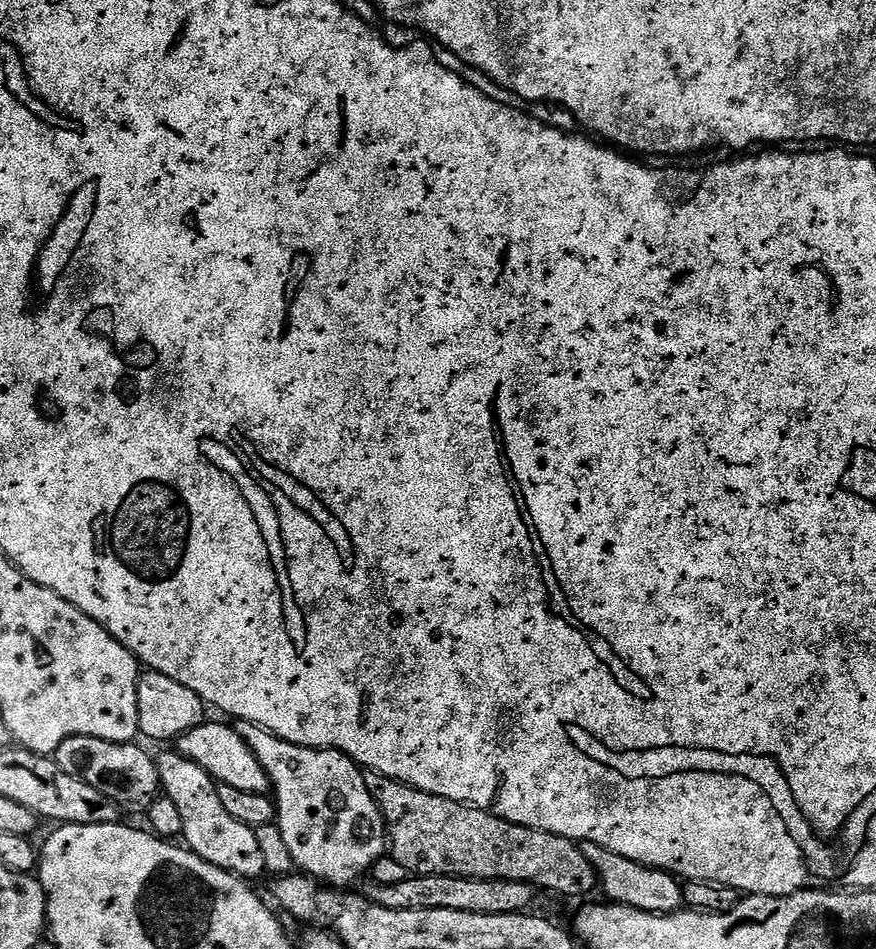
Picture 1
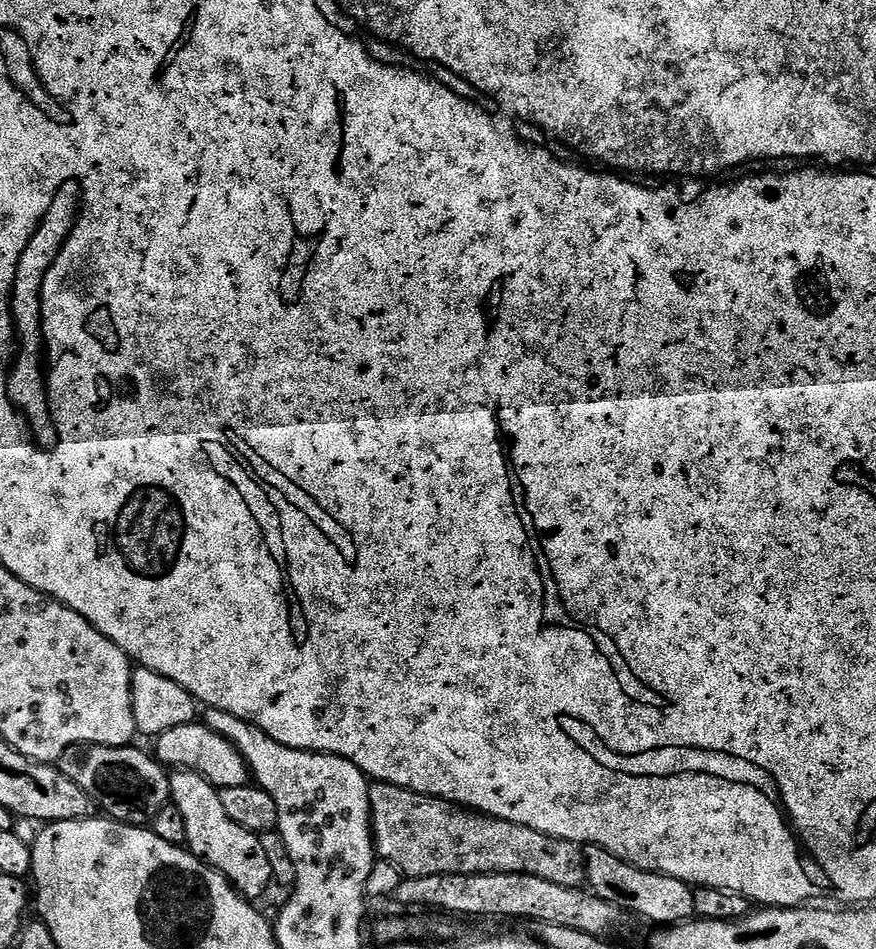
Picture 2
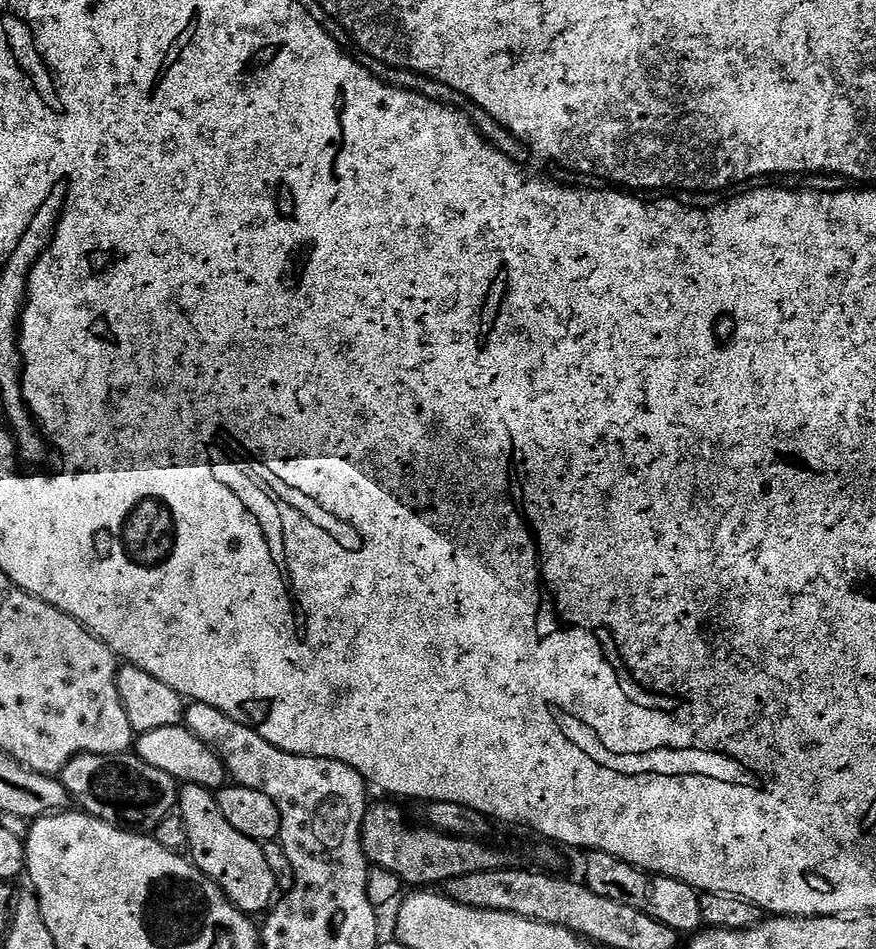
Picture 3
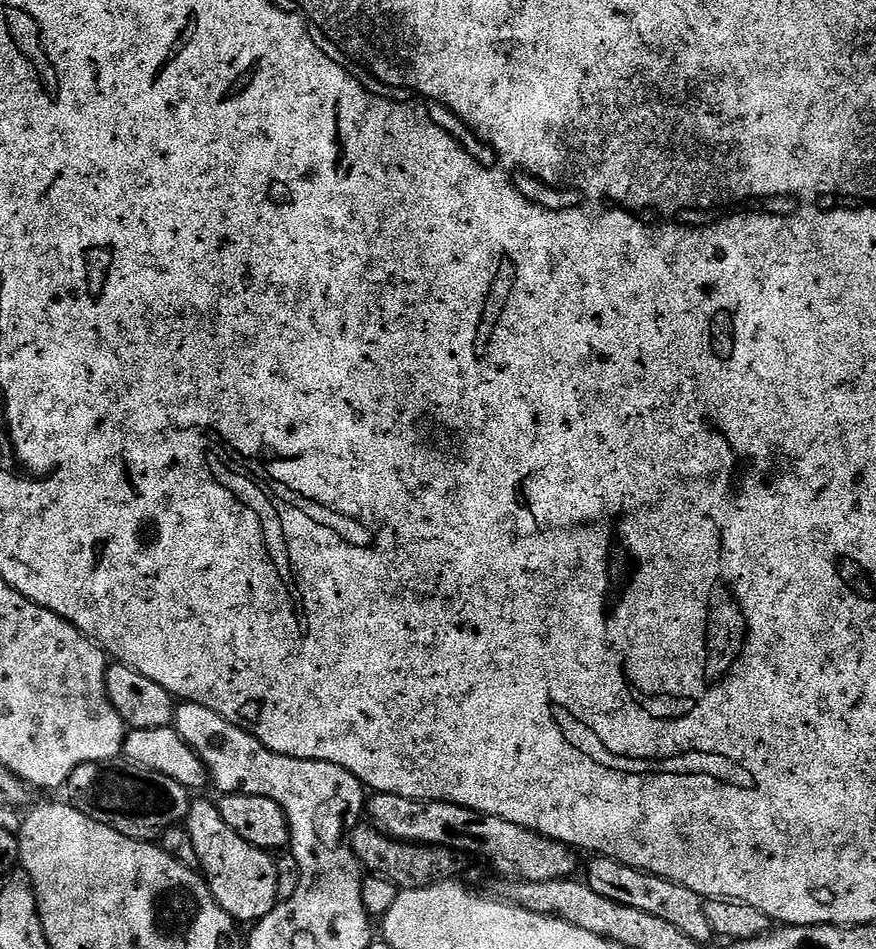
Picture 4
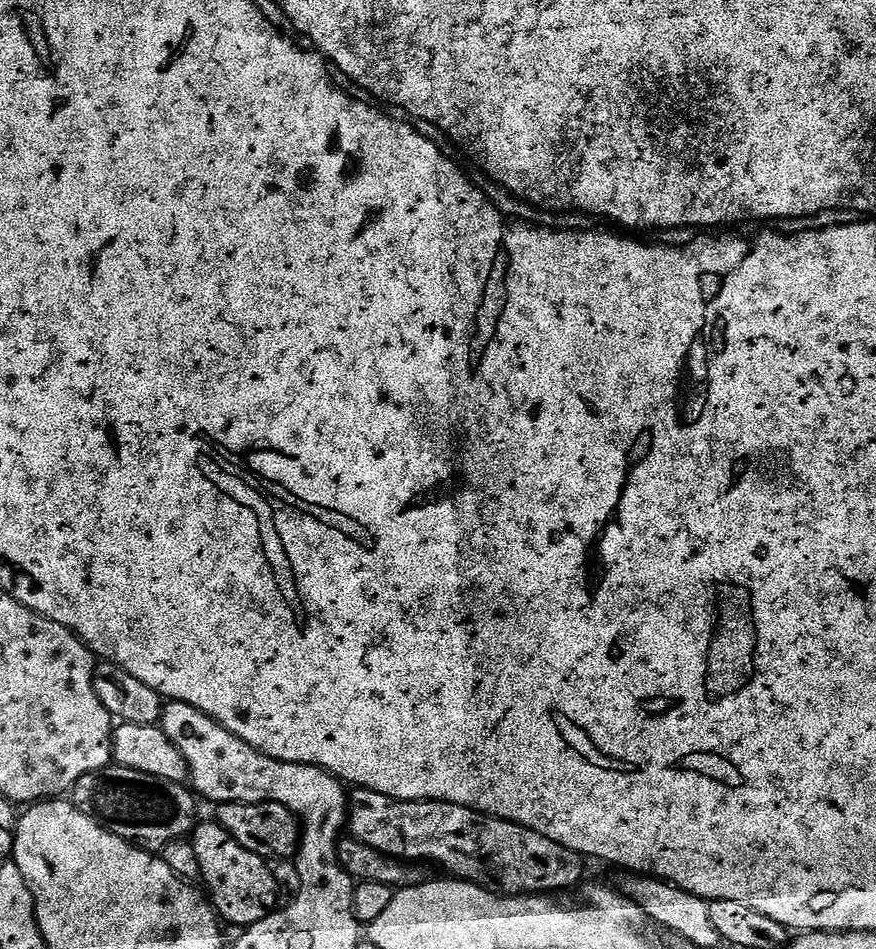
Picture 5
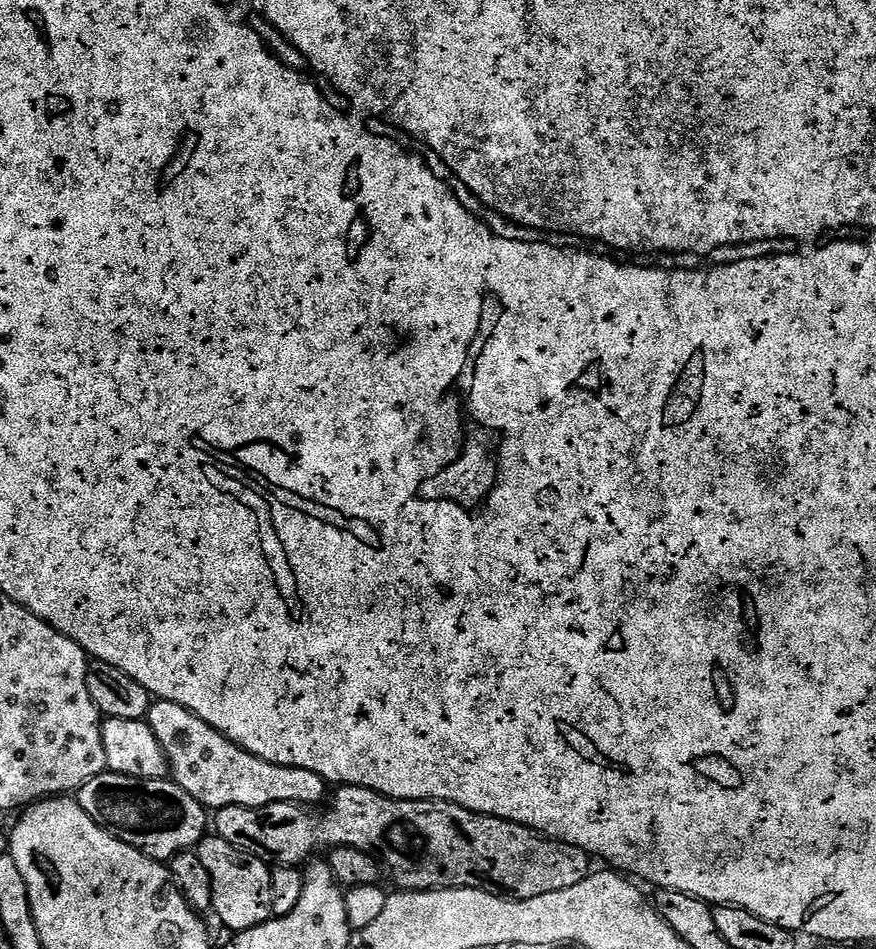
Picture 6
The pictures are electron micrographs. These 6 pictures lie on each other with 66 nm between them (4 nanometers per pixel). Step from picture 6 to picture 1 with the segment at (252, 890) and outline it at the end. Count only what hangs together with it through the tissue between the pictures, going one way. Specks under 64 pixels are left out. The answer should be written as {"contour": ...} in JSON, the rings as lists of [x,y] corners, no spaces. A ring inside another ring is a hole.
{"contour":[[[175,750],[157,755],[155,761],[163,795],[174,802],[182,817],[182,840],[188,851],[242,880],[256,882],[259,876],[263,877],[264,863],[256,829],[238,822],[238,818],[226,811],[222,798],[218,798],[218,785],[212,776],[206,774],[198,762],[190,762],[190,758]]]}

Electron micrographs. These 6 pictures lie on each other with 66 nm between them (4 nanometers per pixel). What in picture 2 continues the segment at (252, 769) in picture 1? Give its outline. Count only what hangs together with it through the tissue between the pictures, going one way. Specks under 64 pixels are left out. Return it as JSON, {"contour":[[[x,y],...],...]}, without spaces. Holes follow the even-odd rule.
{"contour":[[[193,722],[186,726],[174,726],[174,730],[166,730],[166,734],[155,737],[154,755],[165,768],[196,772],[215,788],[230,786],[246,786],[250,783],[248,763],[238,754],[236,745],[231,744],[222,734],[210,730],[203,722]]]}

